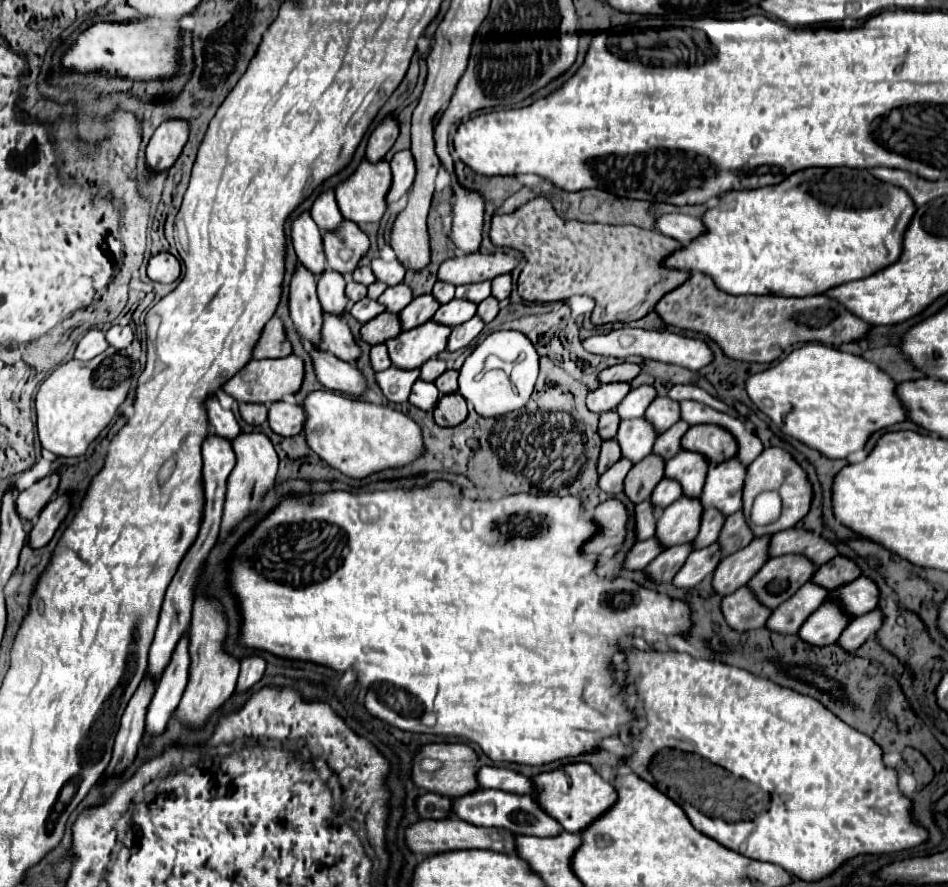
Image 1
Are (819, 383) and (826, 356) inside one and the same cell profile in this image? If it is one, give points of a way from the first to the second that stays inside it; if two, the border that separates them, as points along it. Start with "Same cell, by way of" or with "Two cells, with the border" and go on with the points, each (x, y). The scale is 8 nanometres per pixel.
Same cell, by way of (823, 370)

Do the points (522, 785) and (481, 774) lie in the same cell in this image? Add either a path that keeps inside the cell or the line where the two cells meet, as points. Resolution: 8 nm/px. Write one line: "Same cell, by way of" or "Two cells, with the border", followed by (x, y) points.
Same cell, by way of (511, 776)

